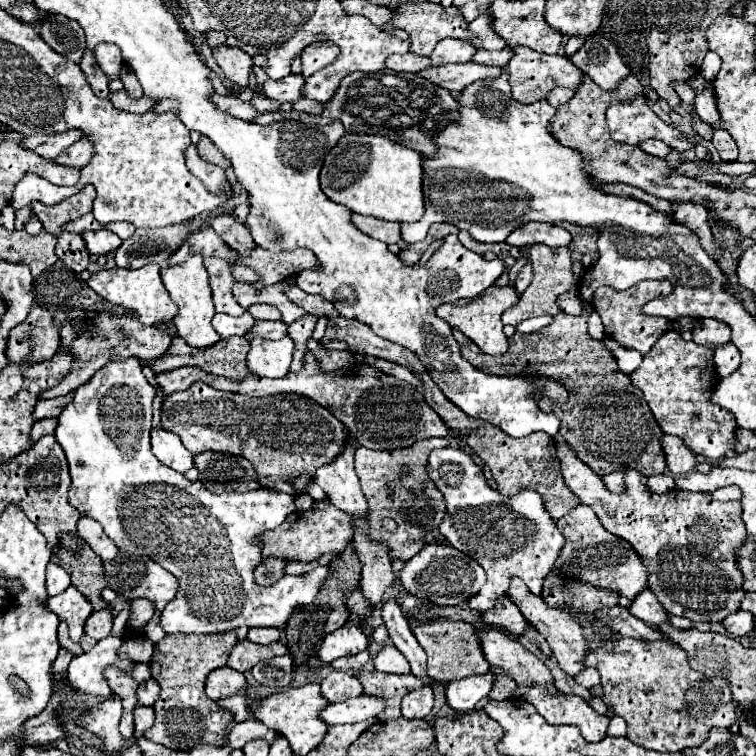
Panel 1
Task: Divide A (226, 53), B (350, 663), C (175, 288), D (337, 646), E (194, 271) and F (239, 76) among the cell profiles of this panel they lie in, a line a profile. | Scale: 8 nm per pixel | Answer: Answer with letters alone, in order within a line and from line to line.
A F
B
C E
D

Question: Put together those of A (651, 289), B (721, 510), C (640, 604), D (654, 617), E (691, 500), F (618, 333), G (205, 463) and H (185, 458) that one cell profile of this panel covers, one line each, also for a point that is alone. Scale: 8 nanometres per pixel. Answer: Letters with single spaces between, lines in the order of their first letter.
A F
B E
C D
G
H

